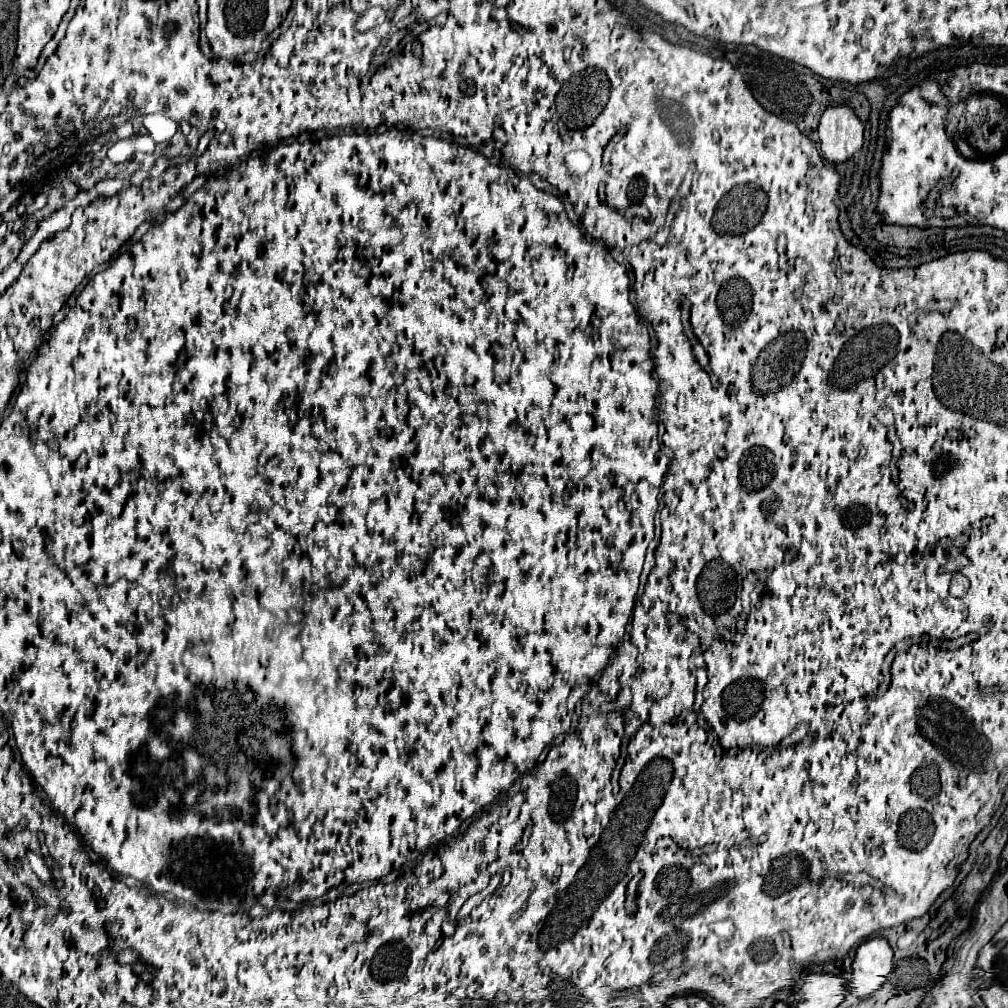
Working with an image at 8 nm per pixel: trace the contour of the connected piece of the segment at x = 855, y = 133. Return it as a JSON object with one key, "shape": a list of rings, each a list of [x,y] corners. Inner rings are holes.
{"shape":[[[829,105],[819,119],[821,153],[831,163],[853,157],[863,145],[863,123],[847,105]]]}

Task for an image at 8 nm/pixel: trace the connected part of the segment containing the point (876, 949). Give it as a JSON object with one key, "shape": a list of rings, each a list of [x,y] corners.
{"shape":[[[873,937],[861,943],[853,957],[853,975],[847,989],[857,995],[859,999],[869,997],[877,991],[893,969],[893,949],[889,947],[887,939]]]}

